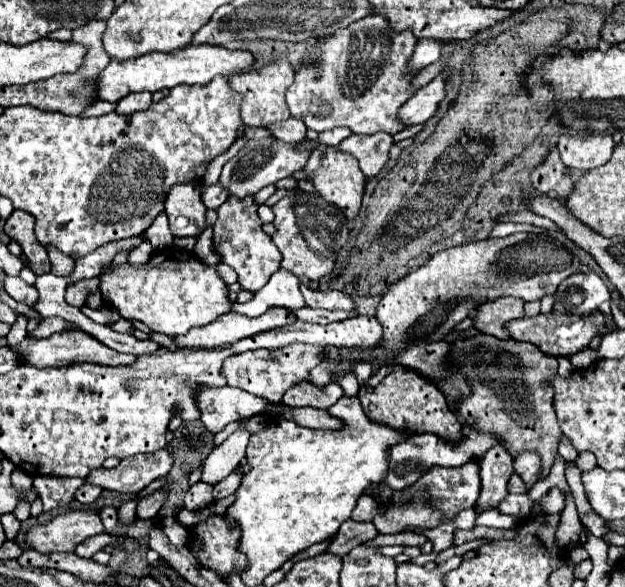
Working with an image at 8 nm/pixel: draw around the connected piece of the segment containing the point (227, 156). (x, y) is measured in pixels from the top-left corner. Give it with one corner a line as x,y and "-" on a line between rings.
238,139
225,153
215,157
207,167
202,179
203,186
209,186
218,181
223,166
246,145
246,139

